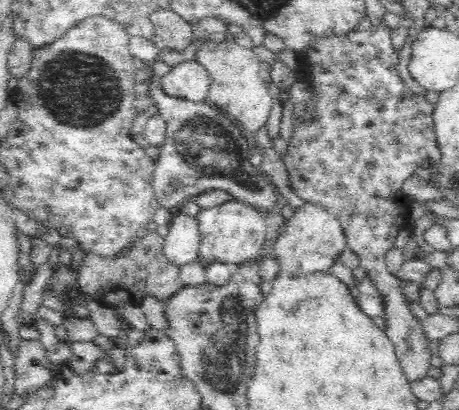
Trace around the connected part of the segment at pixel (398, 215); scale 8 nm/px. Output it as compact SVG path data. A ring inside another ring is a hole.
M367 16L352 33L344 37L324 37L296 53L300 64L297 75L303 73L306 77L302 80L316 85L319 99L315 109L319 110L319 116L314 124L300 123L293 127L291 140L281 158L294 193L304 201L323 202L339 218L347 237L347 246L357 255L359 266L371 275L383 295L385 332L395 345L403 373L410 382L418 382L426 379L428 369L432 367L432 353L428 350L431 340L424 331L423 321L412 315L401 281L388 271L385 256L393 250L398 233L411 225L408 214L413 200L403 194L402 184L410 176L416 177L419 167L429 168L440 163L443 154L433 120L435 105L425 96L412 92L402 82L397 68L401 56L394 50L391 37L391 29L385 25L373 27Z

